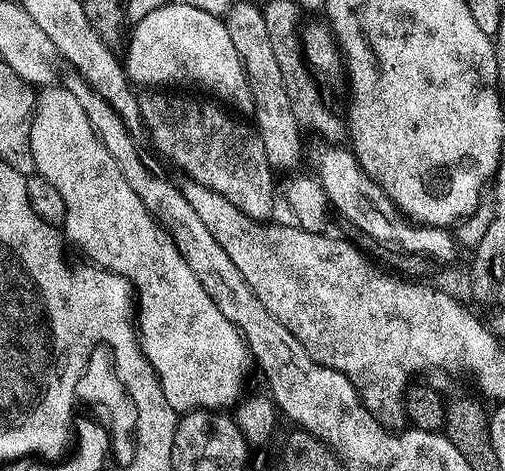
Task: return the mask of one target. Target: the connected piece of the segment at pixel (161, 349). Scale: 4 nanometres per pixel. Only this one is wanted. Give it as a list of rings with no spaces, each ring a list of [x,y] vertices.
[[[50,84],[37,93],[37,109],[31,123],[31,155],[35,159],[36,176],[47,179],[47,183],[63,195],[67,207],[64,236],[72,244],[74,241],[93,260],[90,262],[94,266],[125,277],[133,286],[139,306],[135,319],[141,349],[161,380],[167,403],[171,403],[178,415],[192,413],[194,409],[225,411],[236,406],[246,392],[245,376],[249,365],[251,369],[251,354],[242,333],[223,311],[219,311],[215,299],[211,299],[195,271],[187,265],[187,259],[183,259],[179,247],[175,247],[168,229],[149,212],[143,199],[131,191],[127,179],[123,179],[123,171],[119,171],[119,163],[115,163],[111,151],[101,142],[91,119],[87,119],[87,111],[79,107],[79,99],[60,84]]]

